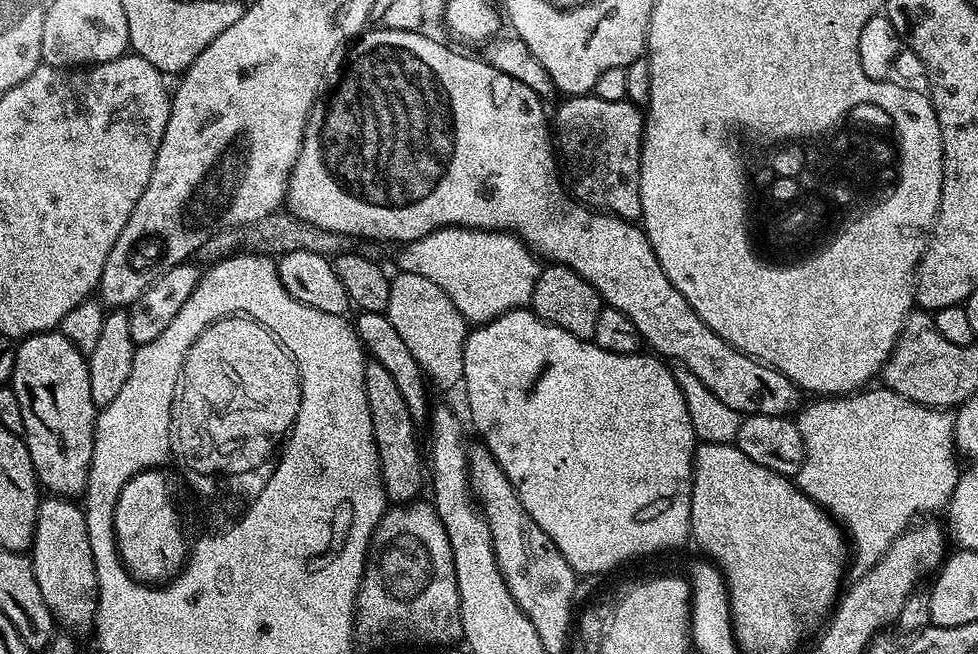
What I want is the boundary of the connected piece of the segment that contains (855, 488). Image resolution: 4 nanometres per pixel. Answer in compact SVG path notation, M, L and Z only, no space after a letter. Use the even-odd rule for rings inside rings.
M883 387L873 392L860 390L835 398L813 399L816 401L798 416L800 433L804 438L803 487L837 517L844 516L842 524L850 537L851 551L852 548L856 551L856 568L860 574L880 560L888 547L920 518L915 516L936 512L940 507L943 509L955 494L958 477L953 413L912 400L891 387Z

